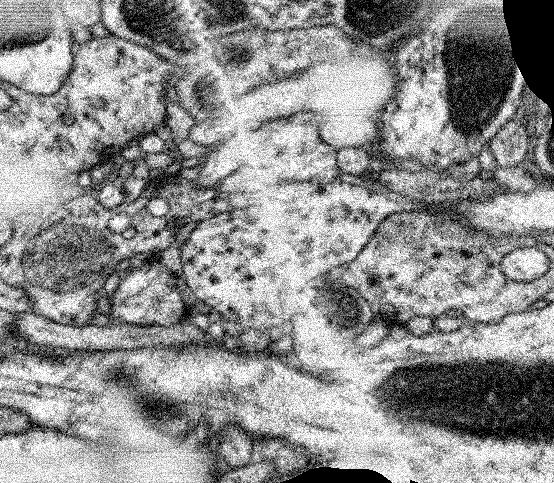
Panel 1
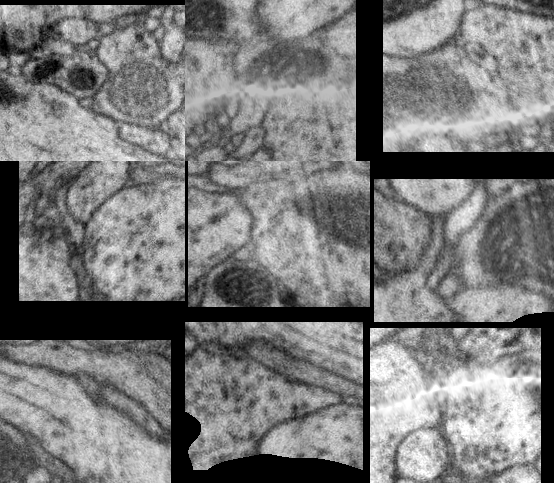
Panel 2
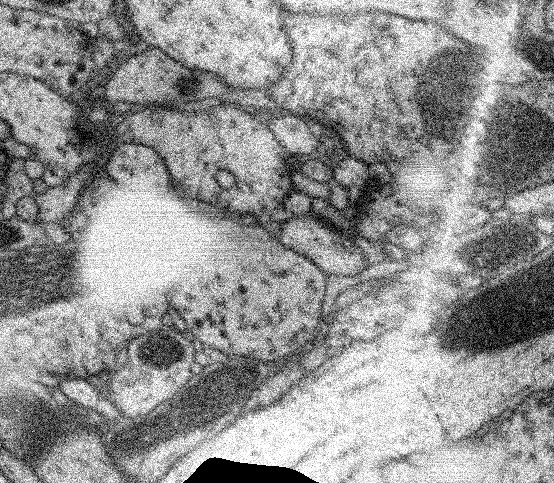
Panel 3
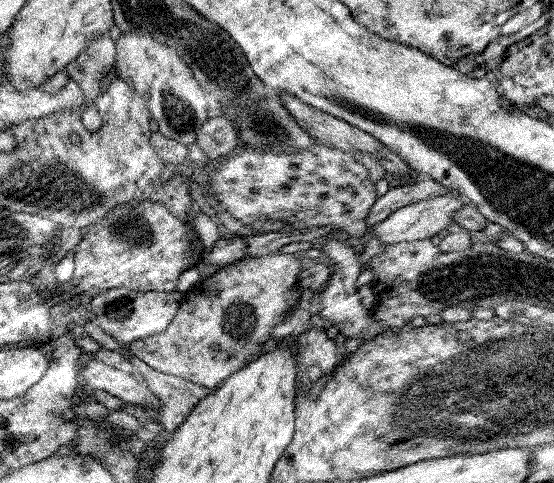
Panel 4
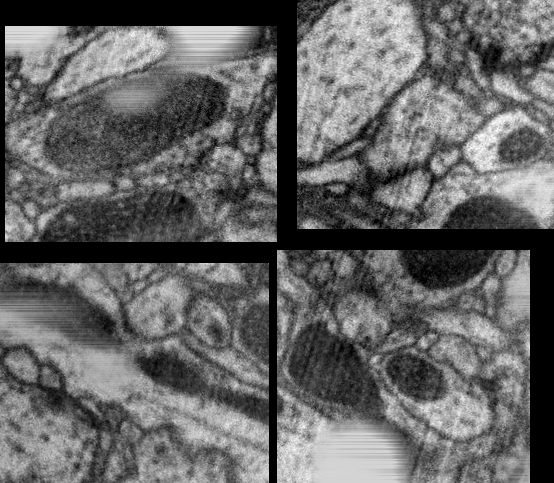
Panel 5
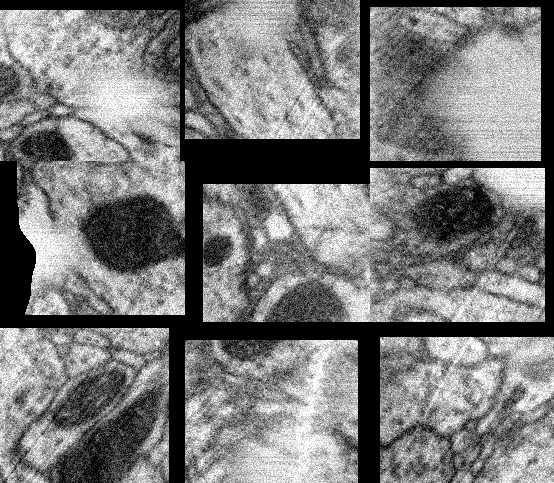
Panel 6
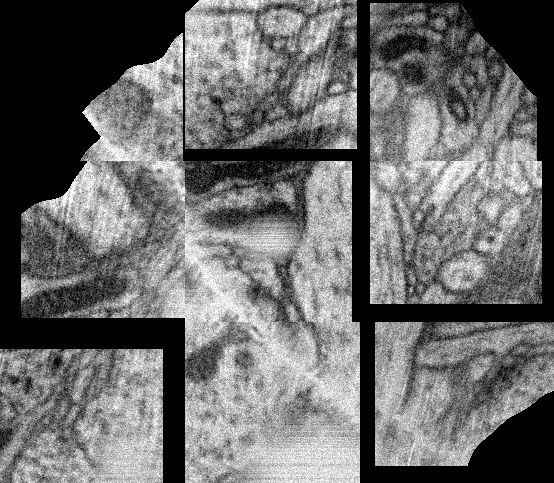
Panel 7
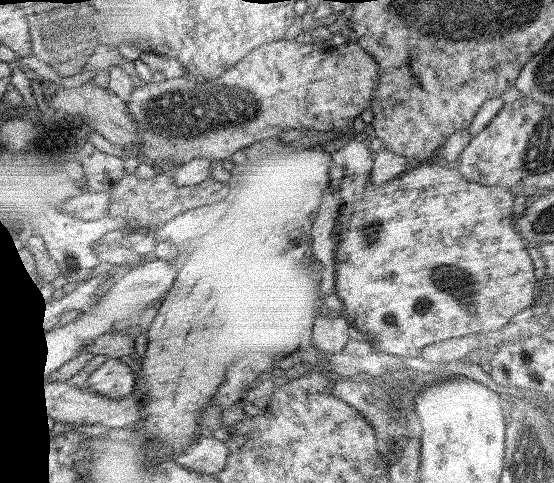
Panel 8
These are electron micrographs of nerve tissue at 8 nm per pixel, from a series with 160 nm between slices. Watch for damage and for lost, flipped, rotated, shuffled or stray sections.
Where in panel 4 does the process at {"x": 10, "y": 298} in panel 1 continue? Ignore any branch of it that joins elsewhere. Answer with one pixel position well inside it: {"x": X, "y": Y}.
{"x": 398, "y": 196}

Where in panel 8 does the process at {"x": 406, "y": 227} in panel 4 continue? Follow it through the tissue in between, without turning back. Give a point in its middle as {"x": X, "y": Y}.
{"x": 114, "y": 379}

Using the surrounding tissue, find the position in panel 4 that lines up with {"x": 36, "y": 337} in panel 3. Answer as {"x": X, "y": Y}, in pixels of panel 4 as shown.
{"x": 76, "y": 125}

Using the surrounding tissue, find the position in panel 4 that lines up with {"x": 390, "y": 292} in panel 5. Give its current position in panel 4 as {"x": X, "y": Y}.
{"x": 186, "y": 195}

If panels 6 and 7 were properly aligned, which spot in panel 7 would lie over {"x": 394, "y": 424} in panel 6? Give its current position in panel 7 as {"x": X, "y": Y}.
{"x": 265, "y": 101}

